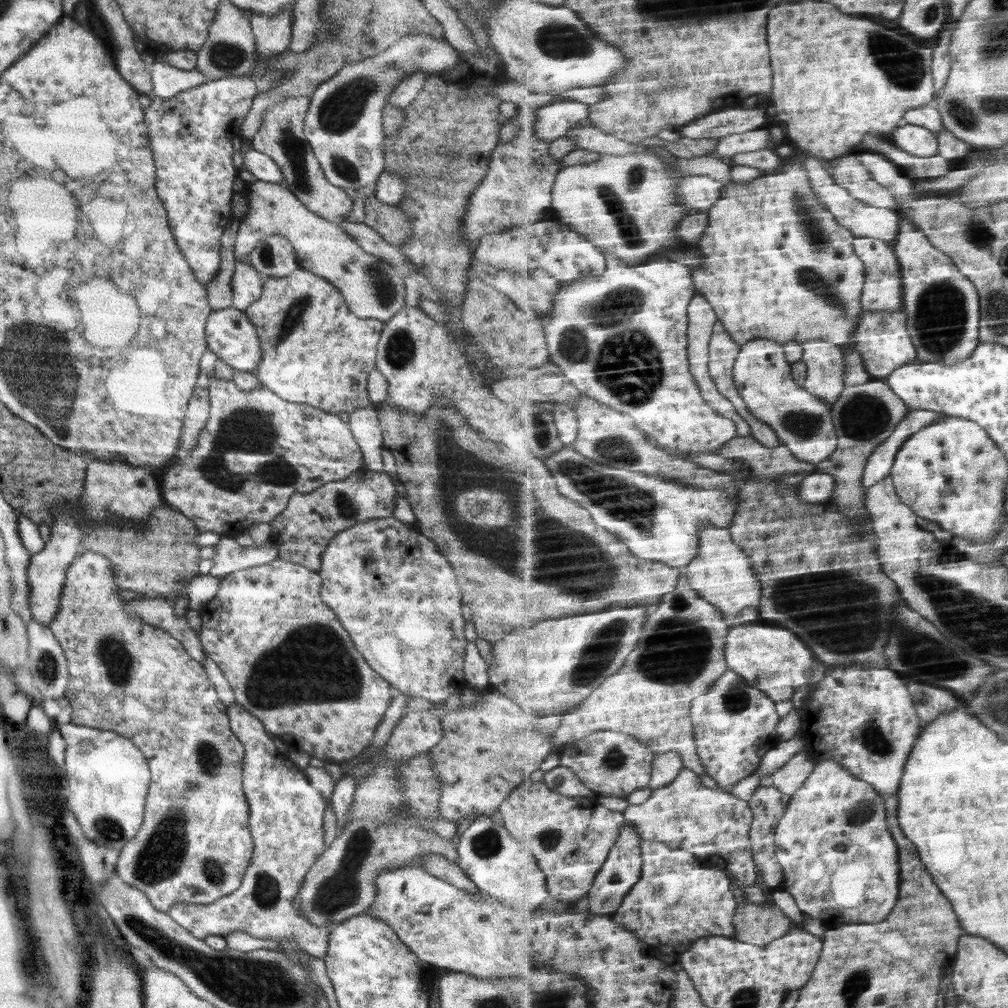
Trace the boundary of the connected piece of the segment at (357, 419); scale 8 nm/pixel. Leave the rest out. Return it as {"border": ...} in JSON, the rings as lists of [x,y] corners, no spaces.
{"border":[[[372,404],[354,409],[348,413],[350,419],[347,422],[356,444],[362,450],[362,460],[366,470],[374,472],[384,472],[381,451],[385,447],[378,420],[379,406]]]}

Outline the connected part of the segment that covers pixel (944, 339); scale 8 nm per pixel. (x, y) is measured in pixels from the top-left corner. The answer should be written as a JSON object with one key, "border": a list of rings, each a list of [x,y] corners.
{"border":[[[902,219],[896,250],[904,273],[904,311],[908,316],[908,330],[916,344],[920,362],[954,366],[972,358],[982,342],[979,288],[947,252],[936,248],[930,238],[912,224],[912,220]]]}

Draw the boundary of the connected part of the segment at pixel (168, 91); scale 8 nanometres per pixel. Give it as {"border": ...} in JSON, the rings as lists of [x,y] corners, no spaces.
{"border":[[[154,60],[149,68],[154,94],[161,99],[172,98],[178,91],[182,92],[190,87],[204,83],[206,79],[195,68],[182,70],[160,60]]]}

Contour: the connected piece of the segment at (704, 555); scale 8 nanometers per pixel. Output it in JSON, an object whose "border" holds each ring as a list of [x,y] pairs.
{"border":[[[704,523],[700,531],[700,553],[684,568],[690,580],[690,588],[696,588],[701,597],[719,606],[728,618],[739,618],[744,608],[756,607],[761,610],[764,588],[754,568],[752,558],[736,544],[730,529],[722,529],[714,523]]]}

